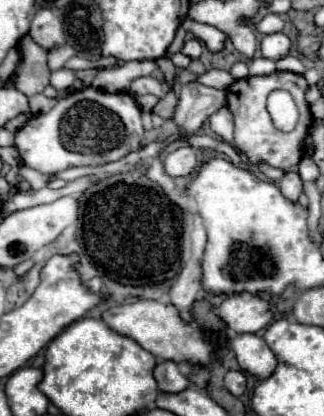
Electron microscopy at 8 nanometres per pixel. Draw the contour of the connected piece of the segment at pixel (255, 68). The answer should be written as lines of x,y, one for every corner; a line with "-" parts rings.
266,57
250,59
250,61
248,61
248,67
250,67
250,73
252,73
252,75
268,75
268,73
274,73
274,71
276,71
274,61
272,61
272,59
266,59

